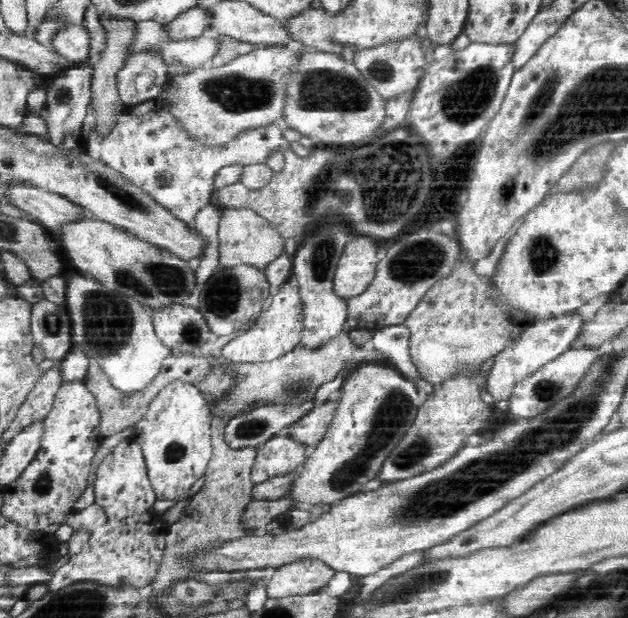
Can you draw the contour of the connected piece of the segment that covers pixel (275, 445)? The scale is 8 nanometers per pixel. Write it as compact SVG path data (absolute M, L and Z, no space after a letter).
M276 436L258 451L258 460L252 470L254 483L262 484L289 472L294 472L305 463L305 448L289 438Z

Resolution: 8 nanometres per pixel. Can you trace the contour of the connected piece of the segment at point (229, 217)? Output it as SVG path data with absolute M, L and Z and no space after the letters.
M224 209L224 216L220 222L219 237L219 266L238 268L238 266L252 266L264 271L273 260L282 254L284 247L283 236L269 226L260 216L250 211L236 212Z

